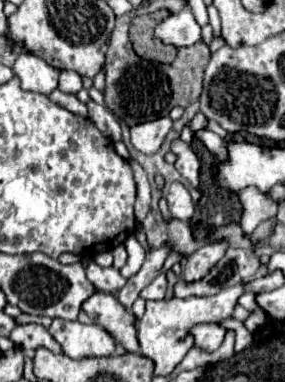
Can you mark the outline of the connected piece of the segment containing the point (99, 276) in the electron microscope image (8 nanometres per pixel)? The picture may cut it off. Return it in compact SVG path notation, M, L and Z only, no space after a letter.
M92 257L88 259L88 265L86 265L86 277L98 291L104 291L104 293L116 293L122 289L122 283L126 283L126 279L120 275L118 269L114 267L104 269Z

